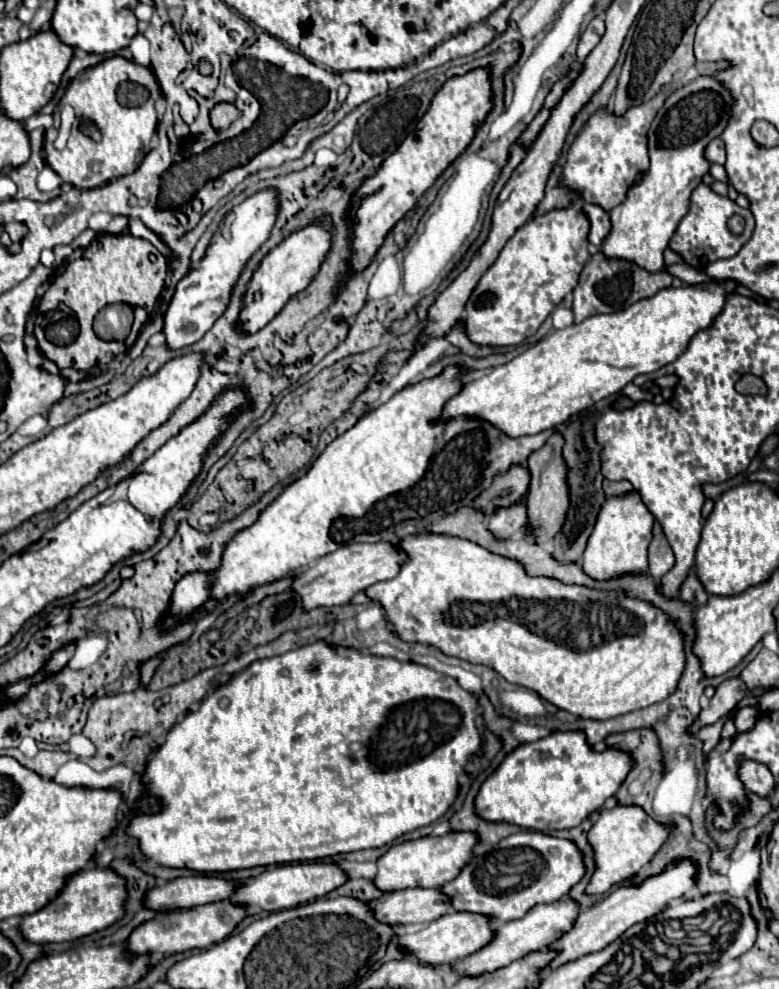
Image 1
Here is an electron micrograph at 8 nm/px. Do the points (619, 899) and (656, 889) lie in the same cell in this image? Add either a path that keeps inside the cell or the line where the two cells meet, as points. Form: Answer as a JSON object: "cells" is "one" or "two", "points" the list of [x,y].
{"cells":"one","points":[[636,895]]}

